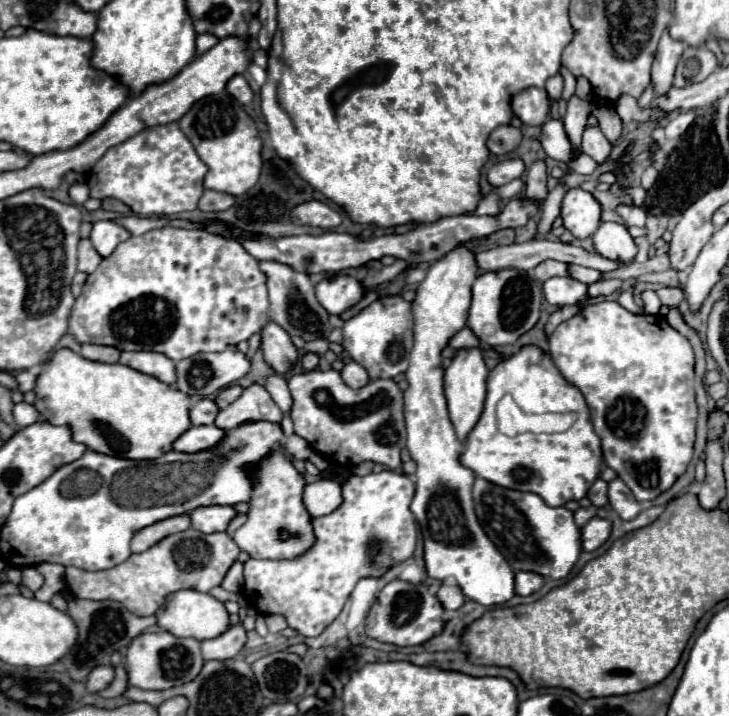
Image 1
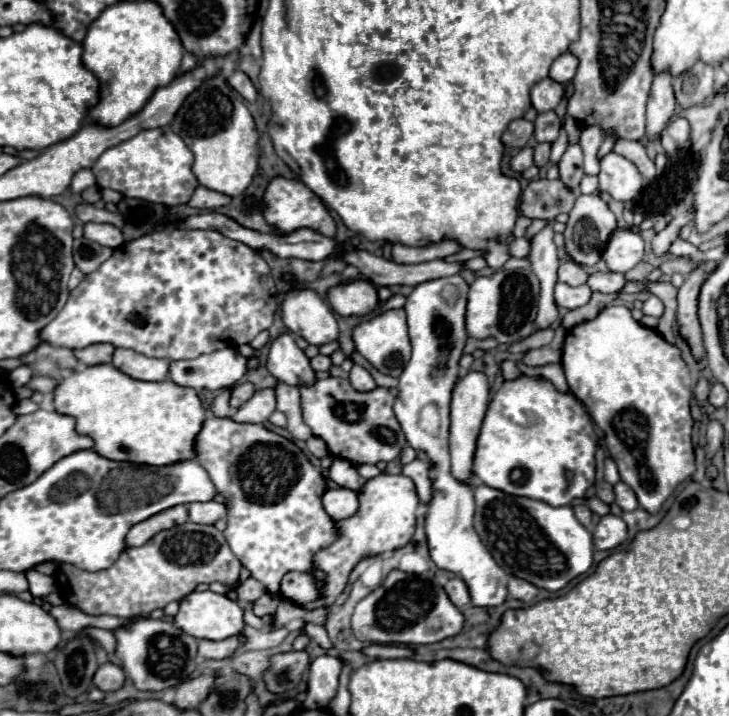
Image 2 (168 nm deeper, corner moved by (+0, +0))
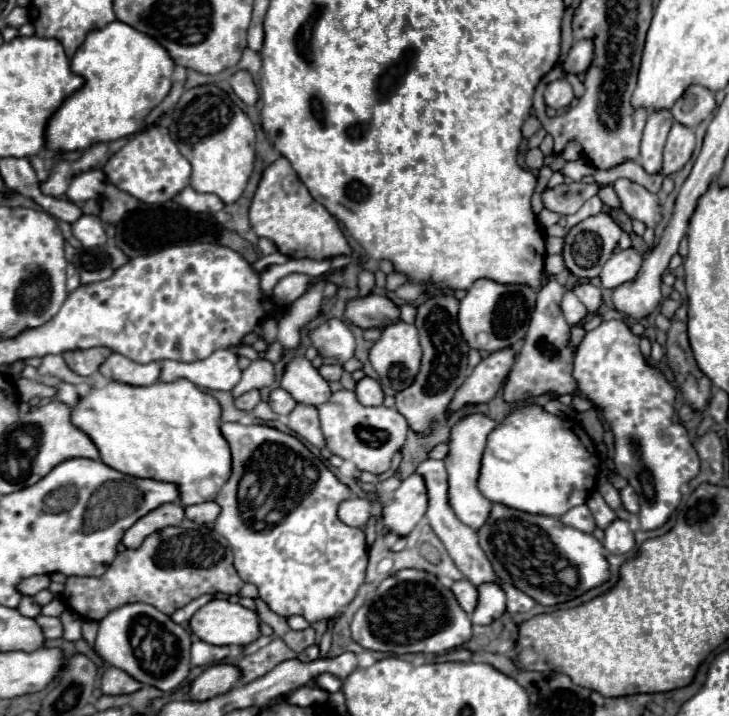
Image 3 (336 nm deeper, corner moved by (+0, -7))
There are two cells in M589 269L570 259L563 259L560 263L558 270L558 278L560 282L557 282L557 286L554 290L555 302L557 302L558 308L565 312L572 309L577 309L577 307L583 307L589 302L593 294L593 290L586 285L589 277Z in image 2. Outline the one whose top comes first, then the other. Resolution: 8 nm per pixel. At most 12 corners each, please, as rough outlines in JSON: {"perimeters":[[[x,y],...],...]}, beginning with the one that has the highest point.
{"perimeters":[[[563,259],[558,270],[560,282],[583,286],[589,269]],[[557,282],[555,302],[563,312],[583,307],[593,290]]]}

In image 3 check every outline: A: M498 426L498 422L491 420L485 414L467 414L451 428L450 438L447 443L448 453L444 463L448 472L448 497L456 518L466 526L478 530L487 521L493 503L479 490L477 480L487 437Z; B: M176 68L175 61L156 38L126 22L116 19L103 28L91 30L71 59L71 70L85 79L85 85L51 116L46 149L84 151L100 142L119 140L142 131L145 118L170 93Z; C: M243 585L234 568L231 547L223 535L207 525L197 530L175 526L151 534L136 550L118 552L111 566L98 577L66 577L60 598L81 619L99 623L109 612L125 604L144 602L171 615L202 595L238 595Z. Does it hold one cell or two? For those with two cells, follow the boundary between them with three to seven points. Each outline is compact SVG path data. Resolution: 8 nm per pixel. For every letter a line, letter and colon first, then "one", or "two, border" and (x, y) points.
A: one
B: one
C: one

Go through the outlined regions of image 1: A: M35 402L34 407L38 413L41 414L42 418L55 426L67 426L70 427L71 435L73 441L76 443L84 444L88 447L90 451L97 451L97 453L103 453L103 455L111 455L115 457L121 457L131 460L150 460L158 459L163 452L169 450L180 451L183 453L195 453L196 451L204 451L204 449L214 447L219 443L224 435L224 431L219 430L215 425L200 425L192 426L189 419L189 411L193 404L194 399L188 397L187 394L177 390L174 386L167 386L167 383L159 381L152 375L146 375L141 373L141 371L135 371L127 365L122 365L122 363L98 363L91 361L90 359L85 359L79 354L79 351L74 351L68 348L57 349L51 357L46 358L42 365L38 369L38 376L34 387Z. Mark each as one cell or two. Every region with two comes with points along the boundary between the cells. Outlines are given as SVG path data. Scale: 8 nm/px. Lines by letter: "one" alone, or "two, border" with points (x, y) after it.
A: two, border (191, 427), (187, 428), (171, 444), (172, 449)

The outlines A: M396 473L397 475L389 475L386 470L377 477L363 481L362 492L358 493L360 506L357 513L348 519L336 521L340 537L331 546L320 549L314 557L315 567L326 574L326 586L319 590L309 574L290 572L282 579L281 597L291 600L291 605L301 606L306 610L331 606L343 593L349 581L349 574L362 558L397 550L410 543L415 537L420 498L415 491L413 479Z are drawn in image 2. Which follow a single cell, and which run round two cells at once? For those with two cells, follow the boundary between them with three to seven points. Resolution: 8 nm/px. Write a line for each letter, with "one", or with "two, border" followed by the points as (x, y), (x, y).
A: one

